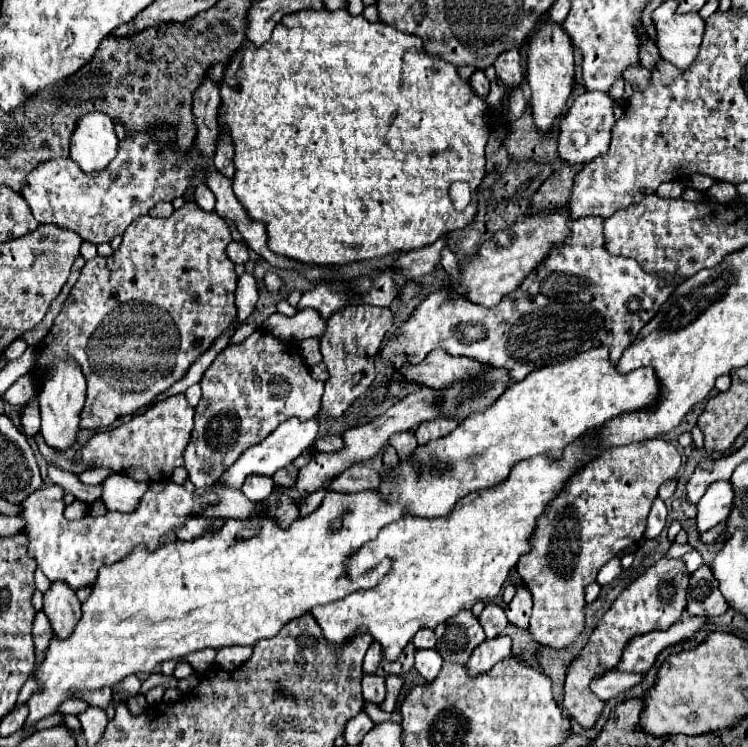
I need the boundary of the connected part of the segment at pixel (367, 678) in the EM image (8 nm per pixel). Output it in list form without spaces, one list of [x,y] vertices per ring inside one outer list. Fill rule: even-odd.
[[[364,675],[362,679],[362,691],[364,699],[370,703],[382,703],[386,697],[386,683],[378,675]]]

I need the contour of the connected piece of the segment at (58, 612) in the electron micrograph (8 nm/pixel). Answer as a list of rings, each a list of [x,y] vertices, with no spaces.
[[[54,581],[44,595],[44,613],[50,619],[58,639],[70,637],[82,617],[78,597],[72,589],[68,589],[68,585],[64,585],[64,581]]]

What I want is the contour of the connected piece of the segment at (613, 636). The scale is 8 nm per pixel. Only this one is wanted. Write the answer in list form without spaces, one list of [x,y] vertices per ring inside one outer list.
[[[662,557],[660,561],[656,561],[656,565],[652,565],[644,575],[640,575],[630,587],[626,587],[616,597],[614,605],[598,621],[596,629],[592,631],[580,655],[576,655],[568,667],[566,681],[564,681],[564,705],[562,705],[564,717],[572,717],[582,729],[592,729],[596,725],[598,717],[604,711],[606,701],[598,699],[592,693],[590,683],[610,673],[620,663],[622,647],[626,647],[626,643],[632,637],[646,635],[650,631],[664,631],[672,623],[676,623],[676,619],[680,619],[682,611],[686,609],[688,579],[690,575],[684,569],[682,561]]]

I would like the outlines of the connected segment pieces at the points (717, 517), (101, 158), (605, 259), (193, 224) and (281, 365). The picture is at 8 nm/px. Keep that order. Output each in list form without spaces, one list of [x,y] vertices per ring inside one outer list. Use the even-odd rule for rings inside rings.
[[[718,481],[708,487],[704,497],[696,503],[696,527],[698,533],[704,533],[728,517],[732,509],[732,485],[728,481]]]
[[[86,113],[76,121],[70,137],[70,157],[86,171],[98,173],[116,157],[118,137],[114,123],[104,113]]]
[[[582,217],[578,221],[568,221],[568,239],[564,239],[564,243],[556,243],[546,259],[538,263],[536,269],[522,281],[522,285],[502,297],[496,307],[472,305],[462,297],[450,301],[446,289],[430,293],[400,327],[400,333],[388,341],[382,351],[382,361],[388,367],[396,367],[404,365],[404,361],[422,361],[430,351],[444,349],[450,355],[470,357],[482,363],[492,363],[496,367],[506,367],[510,369],[514,381],[522,381],[534,369],[566,361],[582,351],[600,345],[606,345],[610,349],[610,361],[616,363],[622,357],[624,349],[634,343],[640,329],[658,313],[660,305],[684,281],[684,277],[670,273],[646,273],[634,259],[610,255],[604,245],[602,221],[602,217]],[[660,279],[664,279],[664,287],[658,285]]]
[[[194,201],[184,203],[182,209],[166,219],[144,215],[132,221],[124,231],[122,245],[110,257],[98,255],[86,261],[50,333],[39,349],[35,347],[33,374],[40,377],[35,378],[37,386],[41,388],[54,362],[65,356],[73,357],[88,383],[86,407],[80,415],[82,429],[106,429],[118,417],[140,413],[158,393],[180,381],[196,357],[236,319],[234,293],[238,275],[226,255],[230,241],[226,221],[218,213],[202,211]]]
[[[262,329],[252,333],[242,343],[228,345],[224,351],[220,351],[220,355],[206,369],[200,387],[202,399],[196,407],[194,429],[184,449],[184,467],[194,487],[212,485],[224,473],[224,469],[228,469],[244,453],[244,449],[260,443],[264,437],[268,437],[268,433],[272,433],[272,429],[276,429],[276,425],[284,423],[286,419],[300,417],[302,421],[306,421],[308,417],[312,417],[312,413],[316,413],[316,409],[320,407],[320,397],[324,393],[324,381],[316,381],[310,377],[308,365],[296,353],[294,343],[278,339]]]

